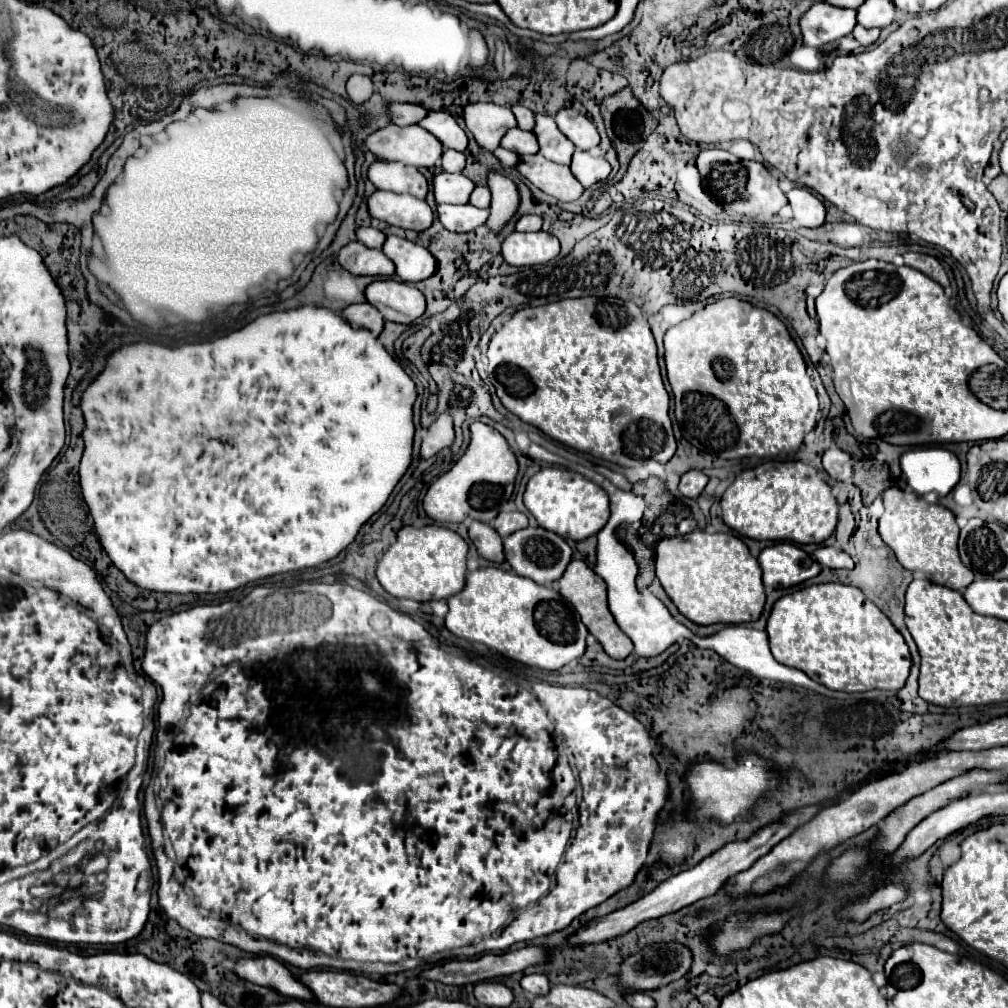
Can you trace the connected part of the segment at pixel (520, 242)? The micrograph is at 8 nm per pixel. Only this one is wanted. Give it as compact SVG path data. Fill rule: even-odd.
M510 233L502 243L502 255L508 265L528 267L548 263L560 253L560 243L554 235L538 233Z

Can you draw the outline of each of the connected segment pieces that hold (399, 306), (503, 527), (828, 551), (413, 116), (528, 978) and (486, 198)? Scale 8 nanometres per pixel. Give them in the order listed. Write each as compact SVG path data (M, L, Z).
M394 279L370 283L366 287L364 295L370 305L380 307L380 309L382 307L392 309L392 311L404 315L404 319L408 319L408 321L402 321L402 323L410 323L410 321L418 319L426 309L424 295L416 287L410 287L408 283L394 281Z
M500 511L498 517L492 521L492 525L500 537L508 537L518 529L528 527L528 517L520 511Z
M818 547L814 551L816 561L822 567L830 567L830 569L854 569L854 561L852 557L848 557L844 551L836 549L836 547Z
M388 103L386 109L388 109L390 121L398 127L414 125L426 115L426 109L420 105L414 105L414 103Z
M540 973L524 975L522 987L524 987L524 991L528 991L530 995L546 995L546 993L550 991L548 977L546 977L546 975L540 975Z
M476 187L470 195L470 205L488 209L490 207L490 189L488 187Z

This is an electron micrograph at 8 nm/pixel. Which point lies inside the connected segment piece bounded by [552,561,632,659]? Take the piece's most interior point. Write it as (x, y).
(579, 585)

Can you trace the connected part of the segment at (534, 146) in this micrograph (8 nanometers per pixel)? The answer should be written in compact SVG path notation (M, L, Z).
M512 127L504 135L504 139L502 139L500 145L504 149L510 149L510 151L518 153L518 155L524 155L524 153L530 153L532 155L532 153L538 151L538 141L536 141L534 133L532 131L522 131L518 127Z

